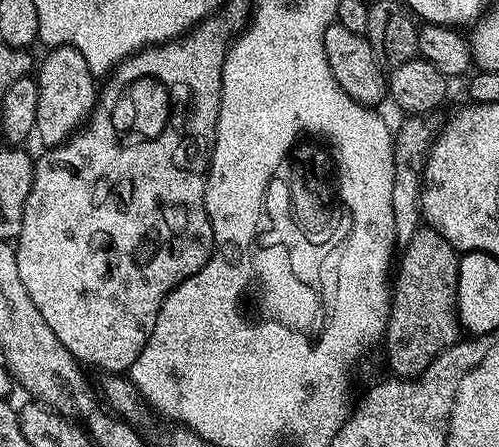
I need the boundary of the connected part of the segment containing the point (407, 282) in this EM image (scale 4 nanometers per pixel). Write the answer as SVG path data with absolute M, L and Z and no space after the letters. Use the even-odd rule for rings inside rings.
M422 225L412 238L408 247L401 252L402 264L397 264L396 278L392 283L390 315L386 319L386 359L395 376L411 380L428 369L428 365L441 351L451 350L458 339L460 324L458 322L458 261L459 252L427 225Z

